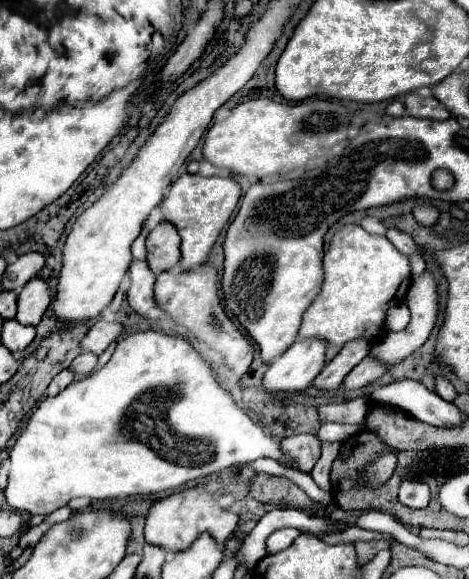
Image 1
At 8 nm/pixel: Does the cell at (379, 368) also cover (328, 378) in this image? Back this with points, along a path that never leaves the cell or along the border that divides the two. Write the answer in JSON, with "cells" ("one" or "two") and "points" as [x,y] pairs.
{"cells":"two","points":[[342,386],[345,377],[359,363],[361,363],[361,361],[365,357],[367,357],[367,355],[370,354]]}

